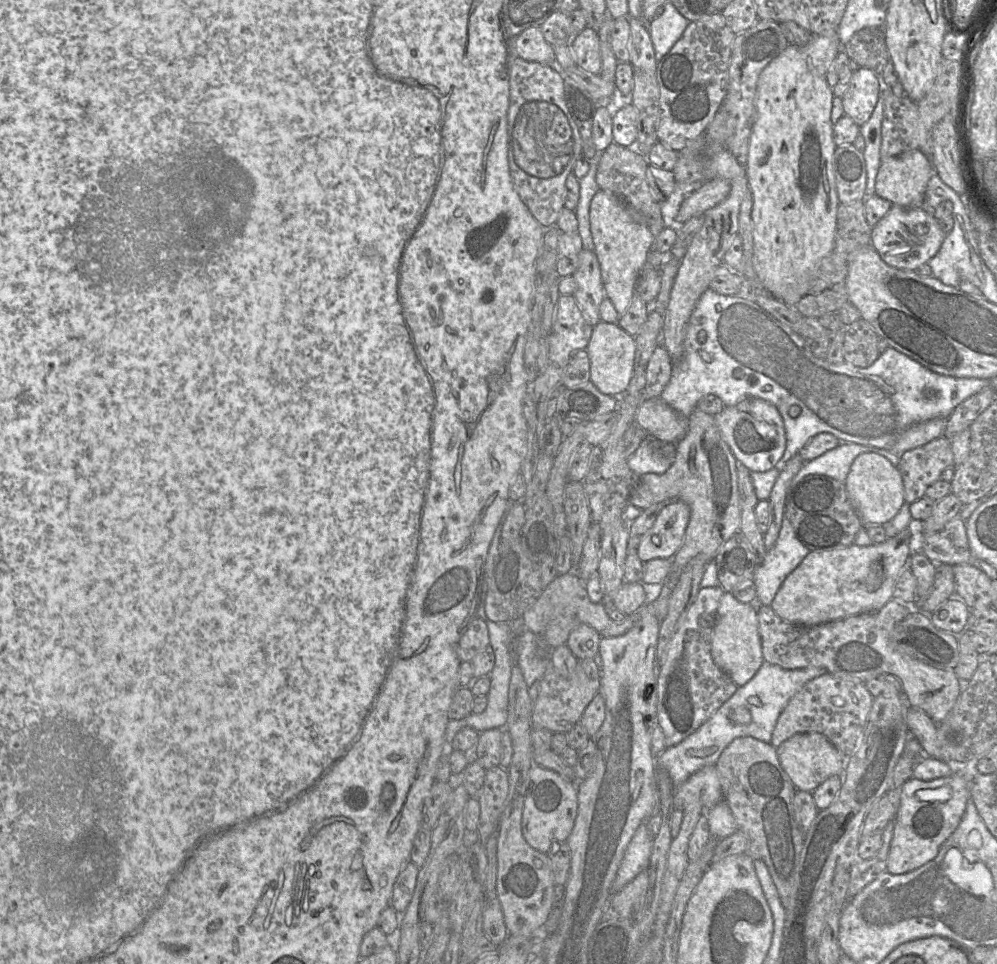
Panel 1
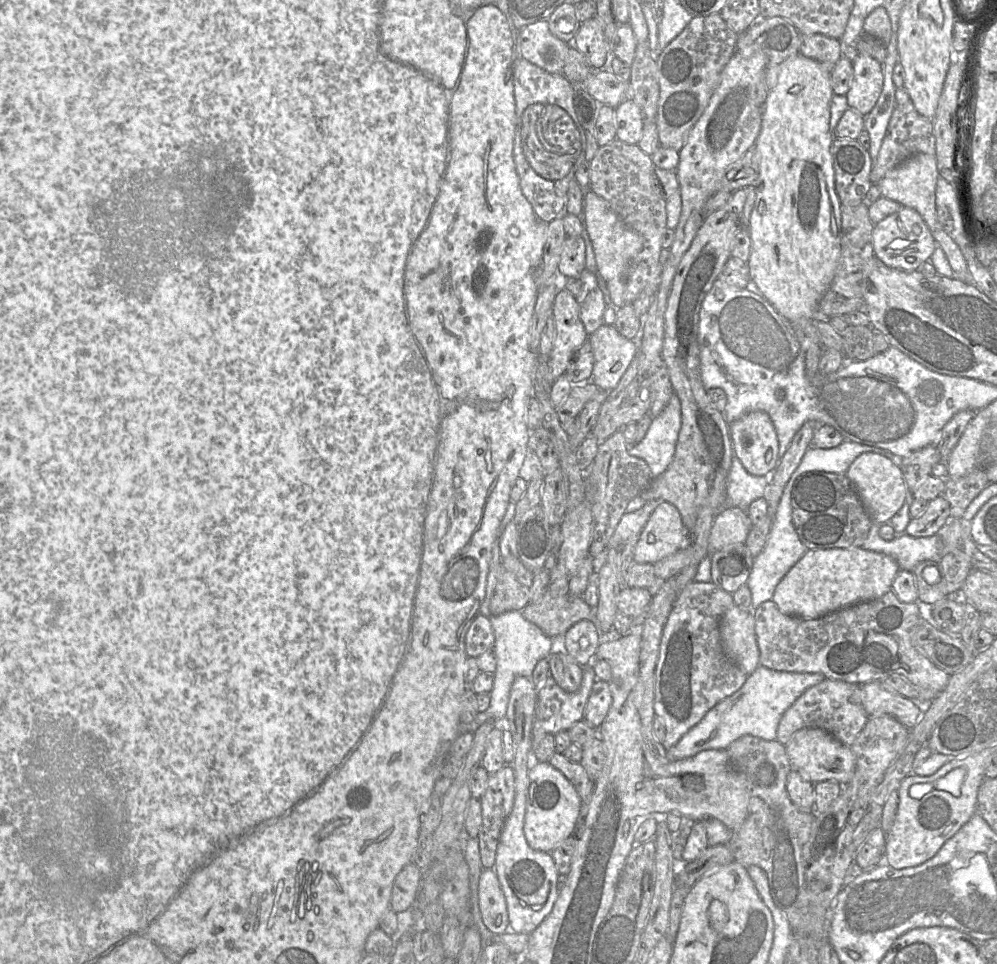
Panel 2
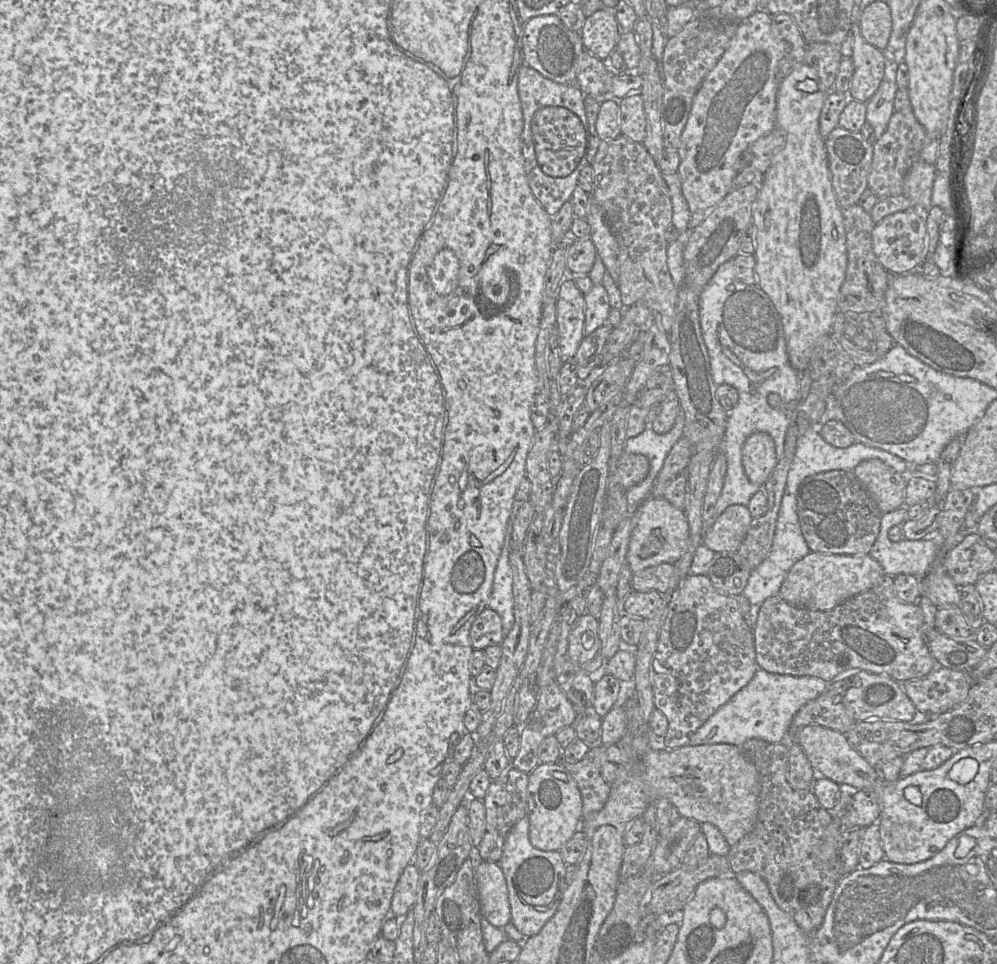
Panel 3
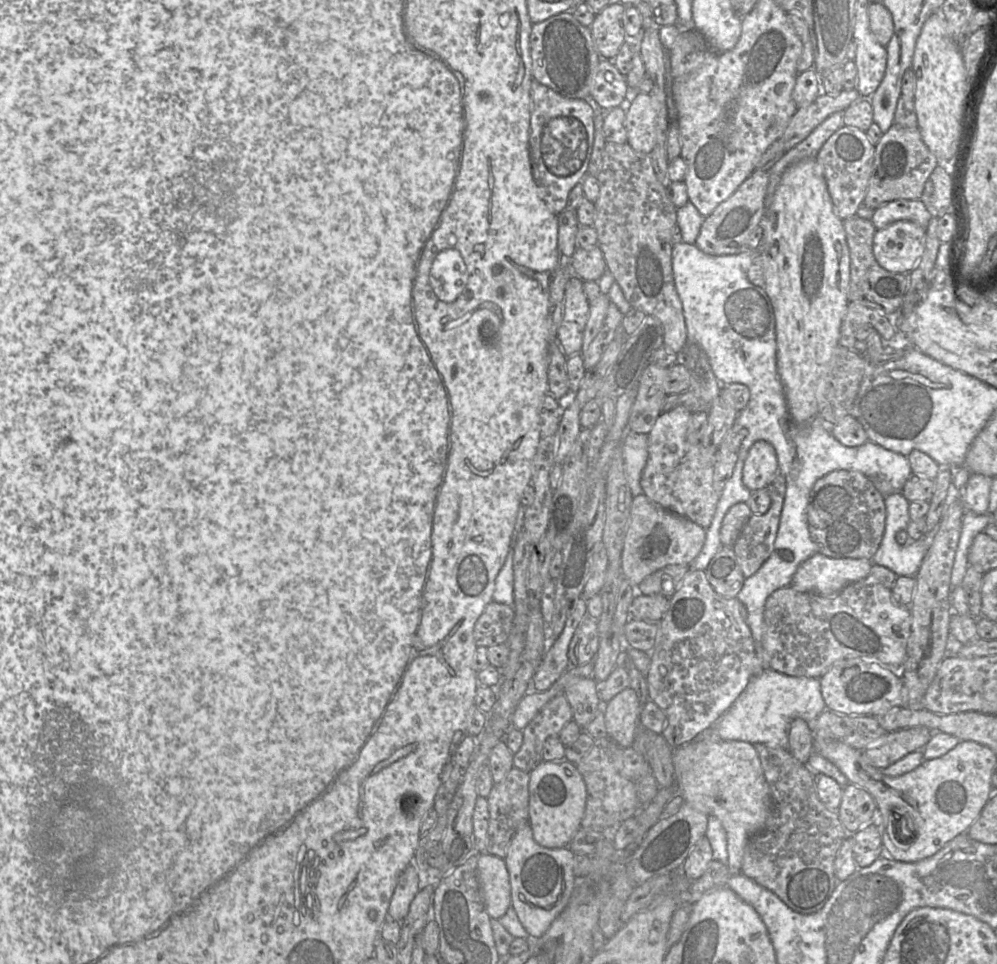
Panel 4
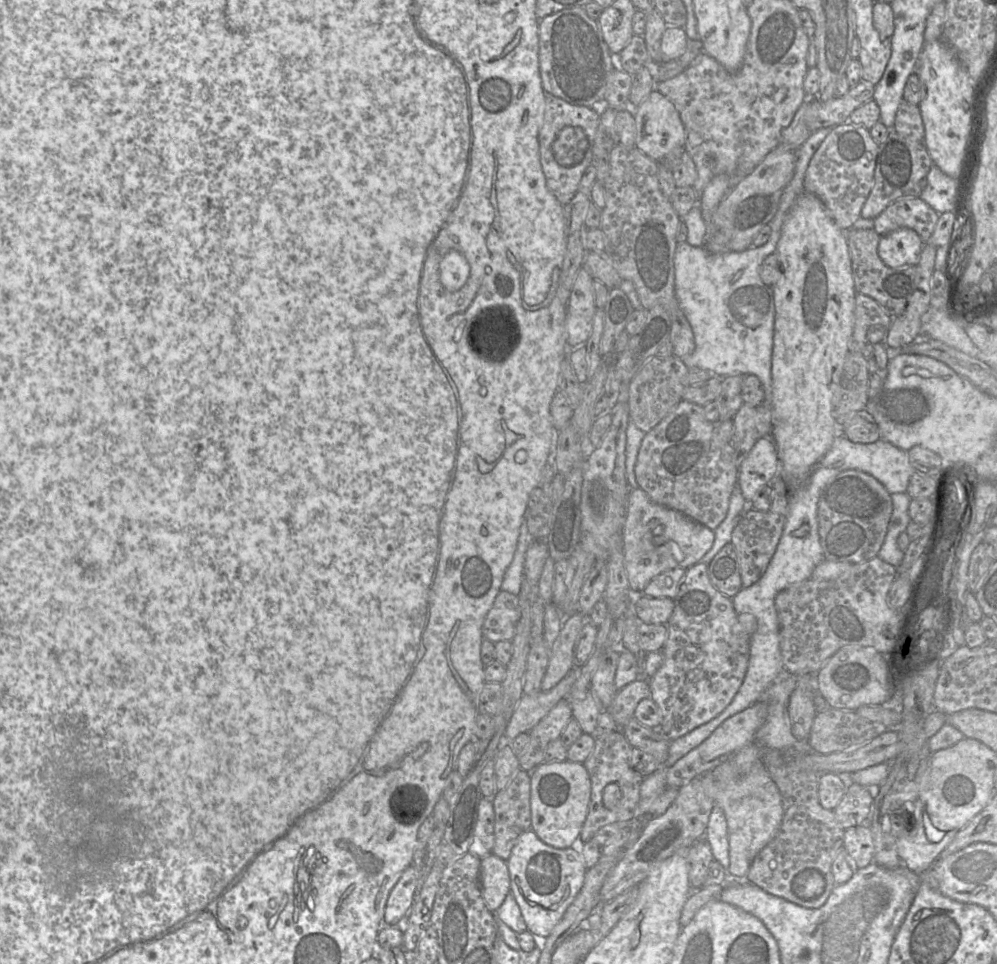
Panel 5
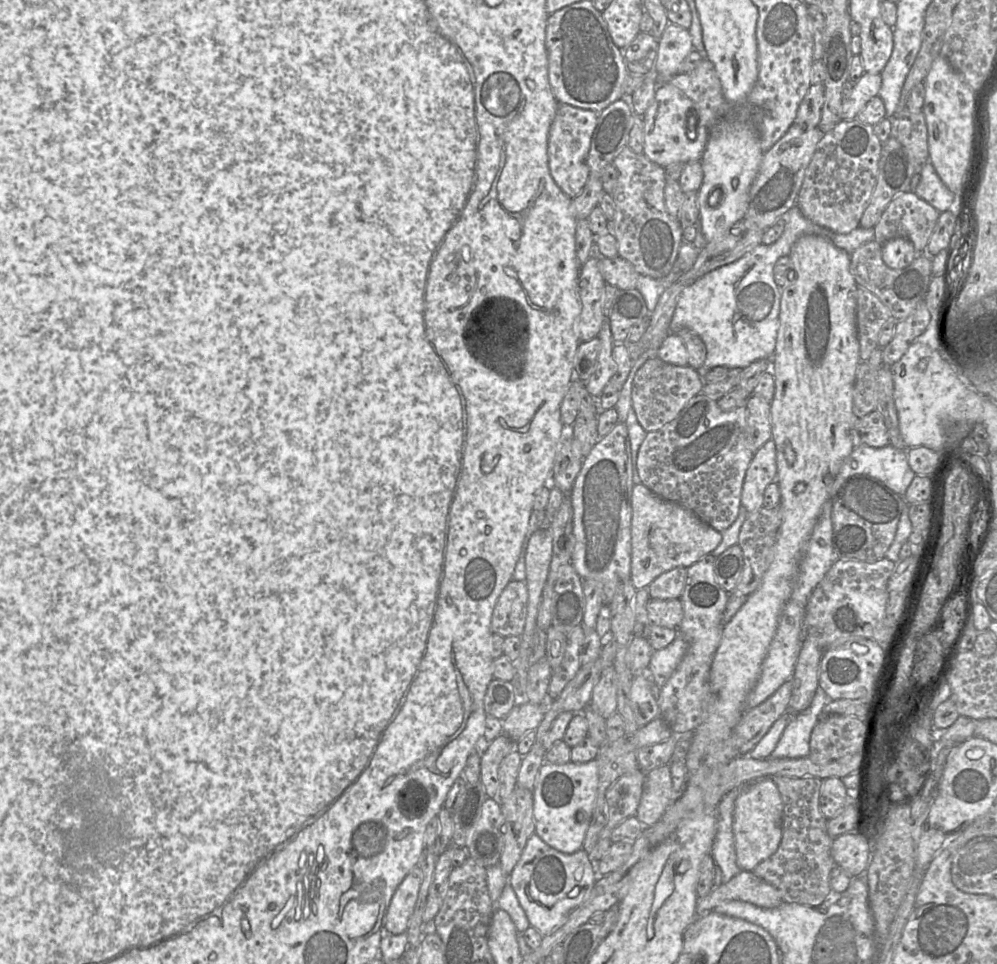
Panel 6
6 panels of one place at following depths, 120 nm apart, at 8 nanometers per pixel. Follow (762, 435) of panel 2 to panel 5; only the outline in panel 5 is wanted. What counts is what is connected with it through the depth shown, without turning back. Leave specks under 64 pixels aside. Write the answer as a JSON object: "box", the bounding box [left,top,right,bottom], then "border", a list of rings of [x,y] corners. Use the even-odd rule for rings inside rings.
{"box":[738,438,780,503],"border":[[[760,438],[748,454],[747,458],[742,462],[739,473],[738,482],[741,493],[748,503],[751,503],[756,493],[764,486],[770,485],[770,482],[776,475],[780,475],[780,461],[776,445],[771,438]]]}

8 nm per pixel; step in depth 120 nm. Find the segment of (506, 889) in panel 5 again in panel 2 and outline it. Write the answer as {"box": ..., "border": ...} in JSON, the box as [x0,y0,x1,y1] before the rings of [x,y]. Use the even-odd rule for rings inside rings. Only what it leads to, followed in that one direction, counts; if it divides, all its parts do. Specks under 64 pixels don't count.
{"box":[478,868,509,935],"border":[[[494,868],[484,869],[478,883],[478,904],[483,923],[495,935],[509,929],[506,898]]]}

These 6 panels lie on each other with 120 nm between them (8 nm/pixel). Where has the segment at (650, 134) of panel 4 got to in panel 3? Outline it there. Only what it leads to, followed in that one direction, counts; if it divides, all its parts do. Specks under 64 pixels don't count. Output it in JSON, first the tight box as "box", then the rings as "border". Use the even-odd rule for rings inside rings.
{"box":[619,94,646,143],"border":[[[628,94],[619,100],[621,135],[642,143],[646,136],[646,116],[640,94]]]}

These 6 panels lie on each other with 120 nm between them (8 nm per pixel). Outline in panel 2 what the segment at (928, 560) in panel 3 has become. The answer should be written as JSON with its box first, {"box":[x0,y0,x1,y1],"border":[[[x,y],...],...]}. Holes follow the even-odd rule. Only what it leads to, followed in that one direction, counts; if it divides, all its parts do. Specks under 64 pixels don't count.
{"box":[862,523,943,571],"border":[[[873,523],[868,537],[862,545],[863,549],[880,552],[894,558],[900,570],[913,571],[921,561],[939,561],[943,555],[943,542],[938,535],[929,537],[912,537],[906,533],[898,534],[891,541],[879,535],[883,524]]]}

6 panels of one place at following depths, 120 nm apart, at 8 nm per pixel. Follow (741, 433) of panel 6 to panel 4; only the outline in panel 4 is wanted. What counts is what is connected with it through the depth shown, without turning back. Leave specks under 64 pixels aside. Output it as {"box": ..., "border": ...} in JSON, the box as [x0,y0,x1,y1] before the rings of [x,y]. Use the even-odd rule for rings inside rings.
{"box":[640,405,720,529],"border":[[[683,405],[662,413],[648,433],[648,459],[642,471],[640,484],[645,494],[652,502],[661,507],[698,524],[704,529],[712,522],[720,495],[713,487],[714,465],[717,448],[706,447],[702,443],[692,444],[687,440],[687,429],[691,412]]]}

